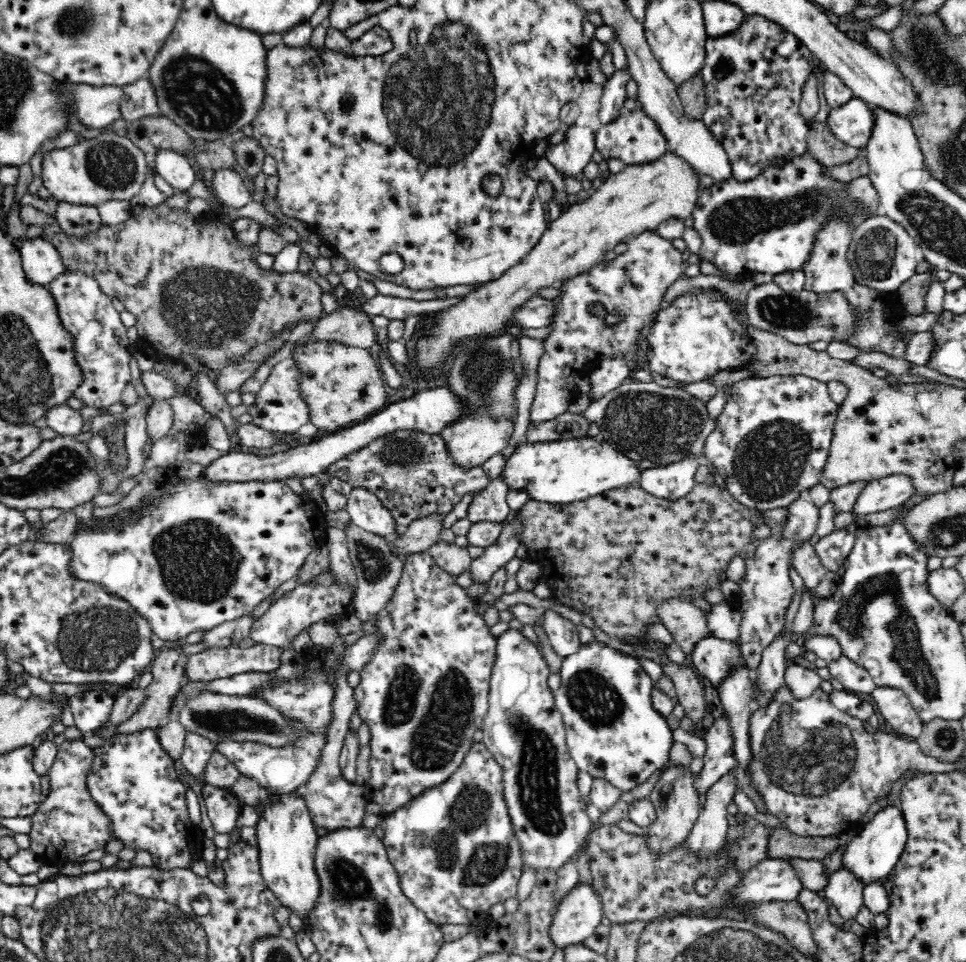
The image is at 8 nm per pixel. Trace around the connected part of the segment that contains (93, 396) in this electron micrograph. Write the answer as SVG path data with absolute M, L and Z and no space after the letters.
M64 270L47 284L47 288L54 296L62 325L74 339L74 359L84 373L84 380L74 390L74 397L97 409L122 401L123 390L130 383L130 341L127 326L114 309L112 298L102 292L94 277L78 271Z

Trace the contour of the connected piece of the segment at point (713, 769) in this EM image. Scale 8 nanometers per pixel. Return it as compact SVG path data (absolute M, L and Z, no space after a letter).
M725 714L707 729L704 740L706 741L704 764L702 770L695 774L694 781L694 788L699 794L701 804L706 792L729 770L737 766L737 760L733 755L732 729Z

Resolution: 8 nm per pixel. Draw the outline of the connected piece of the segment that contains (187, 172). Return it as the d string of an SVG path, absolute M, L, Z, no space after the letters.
M158 149L155 158L155 168L174 190L187 192L196 180L194 167L189 160L173 150Z

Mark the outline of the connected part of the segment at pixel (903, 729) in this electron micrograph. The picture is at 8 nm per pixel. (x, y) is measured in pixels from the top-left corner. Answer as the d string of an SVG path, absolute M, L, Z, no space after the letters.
M876 686L871 696L889 730L911 740L922 735L925 723L902 690Z

